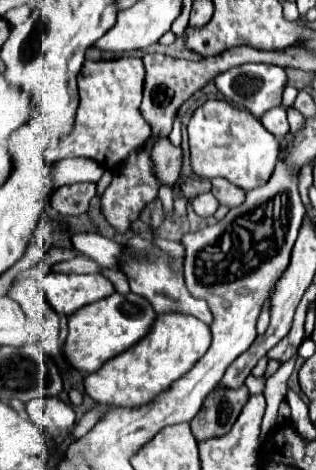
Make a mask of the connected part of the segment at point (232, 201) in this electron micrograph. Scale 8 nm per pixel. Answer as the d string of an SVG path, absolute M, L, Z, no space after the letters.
M214 178L212 180L212 194L216 196L216 200L220 204L224 204L228 208L236 208L246 198L246 192L242 188L234 186L232 182L228 182L224 178Z

